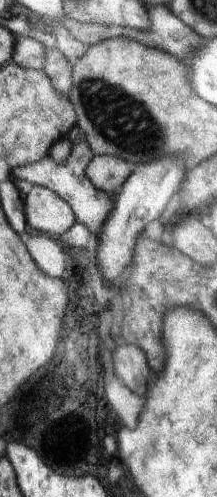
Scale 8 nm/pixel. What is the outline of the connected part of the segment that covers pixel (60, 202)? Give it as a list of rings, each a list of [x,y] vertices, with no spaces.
[[[33,185],[23,201],[27,224],[39,232],[61,236],[76,223],[76,216],[67,201],[44,186]]]

